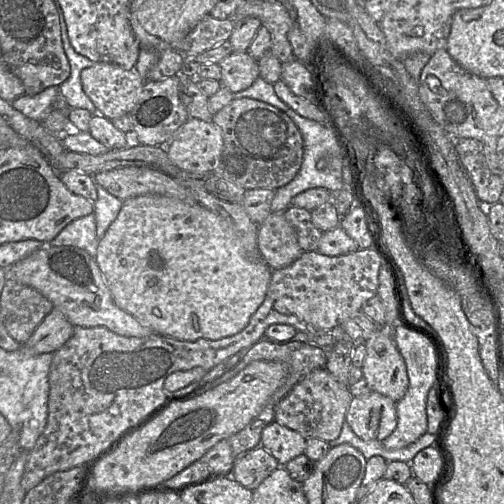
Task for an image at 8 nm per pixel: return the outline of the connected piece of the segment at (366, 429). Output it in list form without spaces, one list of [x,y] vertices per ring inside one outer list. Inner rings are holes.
[[[378,392],[353,397],[345,422],[364,441],[383,441],[397,426],[396,402]]]

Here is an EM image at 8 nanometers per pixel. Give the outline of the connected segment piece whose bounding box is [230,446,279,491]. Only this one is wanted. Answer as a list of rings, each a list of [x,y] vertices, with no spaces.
[[[258,446],[236,460],[230,476],[244,488],[253,491],[278,466],[278,461],[264,448]]]

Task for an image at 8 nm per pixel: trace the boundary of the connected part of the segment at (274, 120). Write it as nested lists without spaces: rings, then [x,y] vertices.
[[[234,98],[212,118],[222,131],[223,151],[214,174],[244,189],[276,190],[299,172],[304,155],[302,135],[280,109],[255,99]]]

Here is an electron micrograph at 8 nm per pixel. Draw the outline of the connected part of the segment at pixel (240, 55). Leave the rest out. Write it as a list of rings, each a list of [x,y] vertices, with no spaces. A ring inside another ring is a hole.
[[[233,52],[219,62],[220,82],[232,93],[249,88],[260,77],[259,65],[251,55],[245,52]]]

